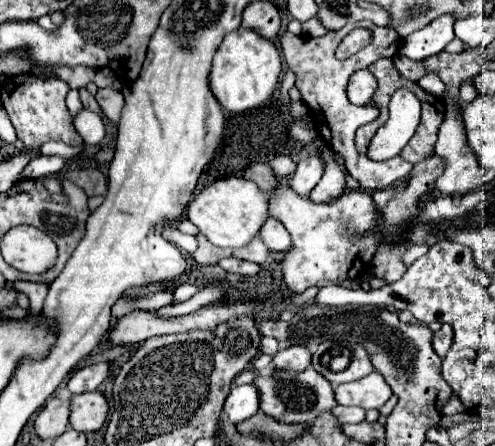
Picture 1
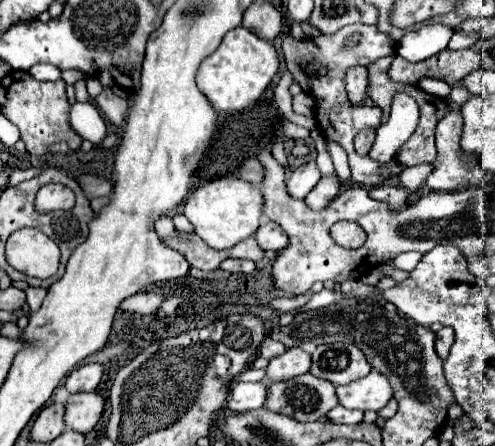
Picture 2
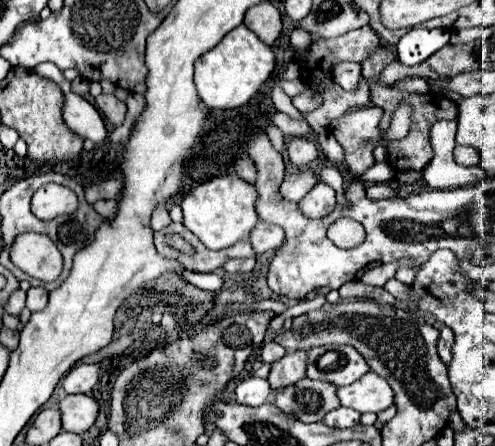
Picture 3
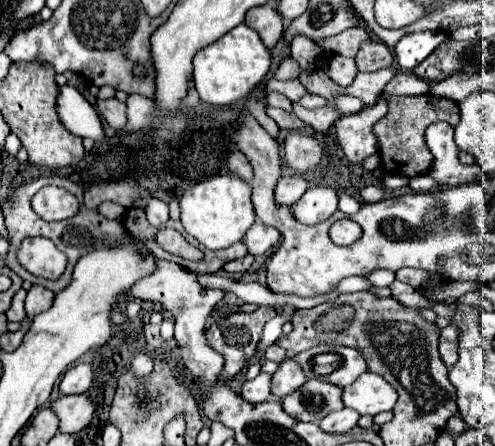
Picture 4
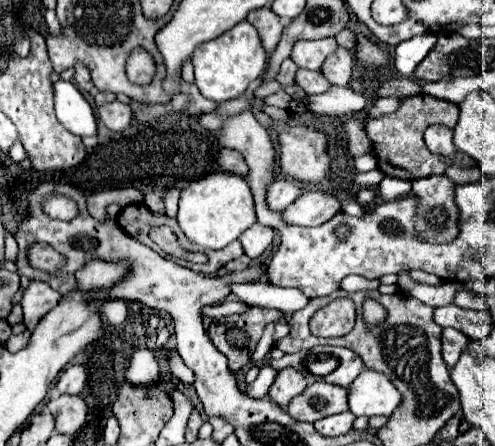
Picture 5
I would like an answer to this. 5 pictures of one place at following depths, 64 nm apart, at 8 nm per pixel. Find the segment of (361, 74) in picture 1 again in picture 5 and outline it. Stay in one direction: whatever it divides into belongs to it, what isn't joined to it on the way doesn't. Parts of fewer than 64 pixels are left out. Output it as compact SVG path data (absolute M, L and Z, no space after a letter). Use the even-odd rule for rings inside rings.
M338 48L328 60L322 64L322 74L334 86L348 86L352 78L352 54Z

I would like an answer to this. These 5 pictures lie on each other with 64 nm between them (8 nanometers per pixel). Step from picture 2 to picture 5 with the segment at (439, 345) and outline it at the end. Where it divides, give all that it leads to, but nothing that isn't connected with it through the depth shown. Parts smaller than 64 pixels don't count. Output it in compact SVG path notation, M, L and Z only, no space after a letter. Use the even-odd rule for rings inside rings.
M446 328L442 332L442 356L448 368L454 368L462 350L466 348L466 342L468 342L468 336L456 328Z

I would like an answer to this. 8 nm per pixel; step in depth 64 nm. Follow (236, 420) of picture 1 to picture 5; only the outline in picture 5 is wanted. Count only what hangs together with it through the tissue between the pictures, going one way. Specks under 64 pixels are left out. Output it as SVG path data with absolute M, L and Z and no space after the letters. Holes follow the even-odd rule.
M264 364L260 368L258 378L252 384L246 386L246 394L250 398L264 398L264 396L268 396L268 390L270 390L274 378L276 378L276 370L272 370L268 364Z

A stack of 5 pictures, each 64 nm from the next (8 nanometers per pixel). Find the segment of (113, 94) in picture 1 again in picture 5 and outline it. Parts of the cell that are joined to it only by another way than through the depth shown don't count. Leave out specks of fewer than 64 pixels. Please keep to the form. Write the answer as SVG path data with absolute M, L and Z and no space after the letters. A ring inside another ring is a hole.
M114 100L114 102L98 108L98 118L106 128L110 128L114 132L122 132L124 128L128 128L132 124L132 110L128 104Z

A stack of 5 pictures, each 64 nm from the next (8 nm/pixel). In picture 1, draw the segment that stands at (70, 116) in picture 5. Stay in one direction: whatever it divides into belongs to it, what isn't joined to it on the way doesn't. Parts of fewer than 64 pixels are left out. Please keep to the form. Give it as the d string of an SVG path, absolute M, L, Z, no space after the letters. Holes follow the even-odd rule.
M85 108L80 112L80 116L74 120L74 128L76 132L82 136L84 144L102 144L104 136L106 136L106 128L100 126L100 116Z

